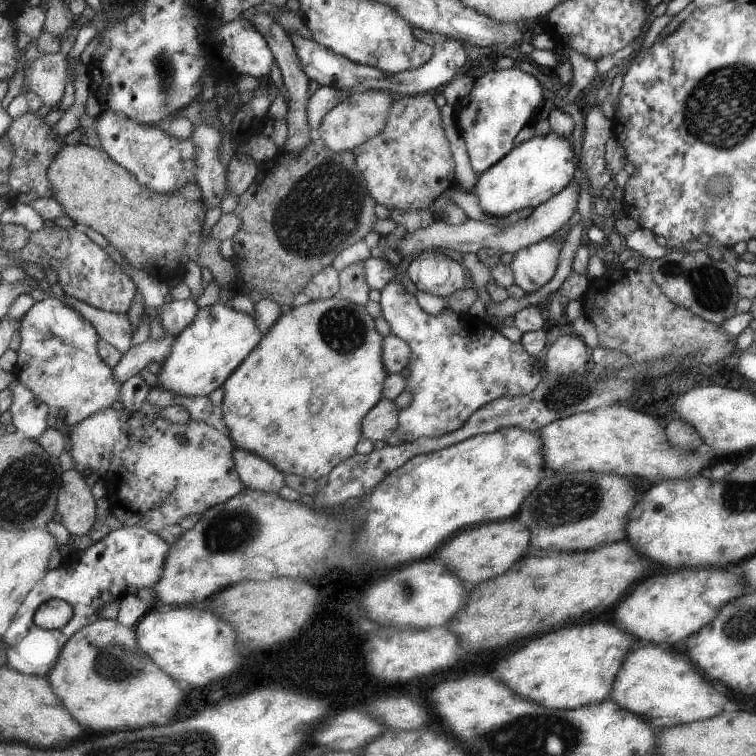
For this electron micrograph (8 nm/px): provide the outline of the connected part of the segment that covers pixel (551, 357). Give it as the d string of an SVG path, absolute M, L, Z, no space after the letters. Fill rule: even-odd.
M576 334L565 335L548 348L546 370L550 374L572 374L580 366L591 364L592 355L589 346Z

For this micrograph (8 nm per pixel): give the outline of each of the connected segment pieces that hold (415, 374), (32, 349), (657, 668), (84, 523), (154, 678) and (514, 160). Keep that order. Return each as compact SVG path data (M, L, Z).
M402 276L394 277L381 290L380 306L382 316L390 323L391 334L404 339L411 348L410 376L405 390L412 393L414 400L401 410L397 426L400 442L448 435L486 403L506 395L531 393L542 380L543 365L526 352L524 341L514 343L484 319L456 313L450 308L438 316L426 314L417 296L404 286Z
M54 296L38 301L26 314L20 332L22 343L19 349L20 362L17 377L52 408L58 407L64 410L63 420L70 427L119 400L121 384L116 380L113 369L99 355L98 343L101 335L94 325L73 306L67 305L65 301Z
M652 643L630 652L608 698L648 722L654 720L660 729L664 726L672 728L676 724L722 714L722 706L728 700L728 692L724 692L726 688L722 686L718 681L710 681L682 652L662 650L659 644Z
M76 469L67 470L62 478L57 512L71 534L84 536L97 521L97 501Z
M98 619L72 636L49 678L72 716L98 734L168 724L184 698L174 679L140 648L135 628L111 619Z
M552 131L546 135L534 135L515 146L504 159L478 176L475 188L482 212L492 217L503 217L518 209L535 209L552 199L574 180L577 167L577 159L574 156L572 139L558 136Z

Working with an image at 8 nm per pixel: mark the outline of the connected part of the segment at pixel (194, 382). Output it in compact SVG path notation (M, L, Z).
M218 302L201 307L194 320L175 338L171 353L161 362L157 386L187 397L209 396L241 366L264 334L257 327L255 310L241 313Z

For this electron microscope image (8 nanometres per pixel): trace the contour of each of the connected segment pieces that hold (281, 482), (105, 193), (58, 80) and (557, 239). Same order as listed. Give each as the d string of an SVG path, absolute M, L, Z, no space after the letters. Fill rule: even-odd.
M238 449L234 450L234 462L244 488L278 493L285 485L286 474L261 456Z
M80 142L66 145L58 152L58 202L61 213L69 216L76 224L84 224L96 232L100 232L118 252L130 262L130 266L158 277L158 269L162 276L174 276L176 258L180 260L180 270L188 263L198 260L202 252L202 226L205 214L203 192L201 186L194 182L179 188L173 193L157 193L143 185L121 164L118 164L107 152L90 147Z
M43 54L32 65L29 88L36 91L51 107L58 106L68 82L66 55Z
M578 210L571 216L568 224L562 226L560 235L531 244L520 249L510 264L515 277L515 283L527 293L533 293L552 280L559 263L559 254L563 247L563 240L571 226L582 216Z

